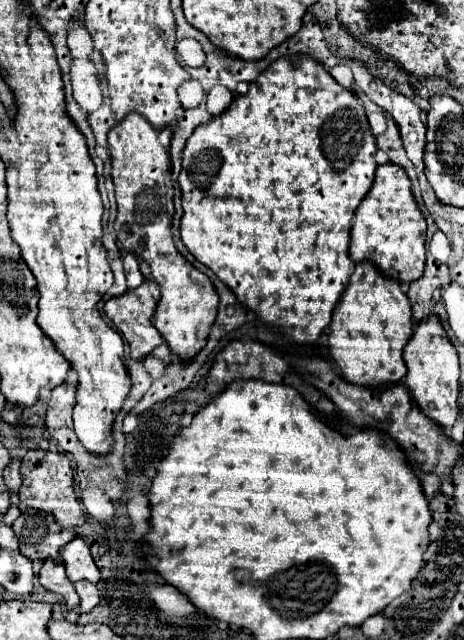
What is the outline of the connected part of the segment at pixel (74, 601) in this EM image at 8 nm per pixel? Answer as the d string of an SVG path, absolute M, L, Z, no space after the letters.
M45 560L41 570L39 570L39 582L41 582L43 588L61 594L69 608L79 604L79 596L77 596L77 592L73 588L71 580L67 580L65 568L61 564L55 564L53 560Z

